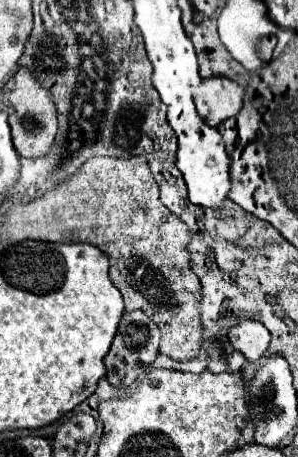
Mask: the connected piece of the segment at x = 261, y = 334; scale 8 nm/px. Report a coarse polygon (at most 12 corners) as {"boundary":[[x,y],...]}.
{"boundary":[[243,320],[229,342],[249,362],[267,354],[271,334],[261,322]]}

